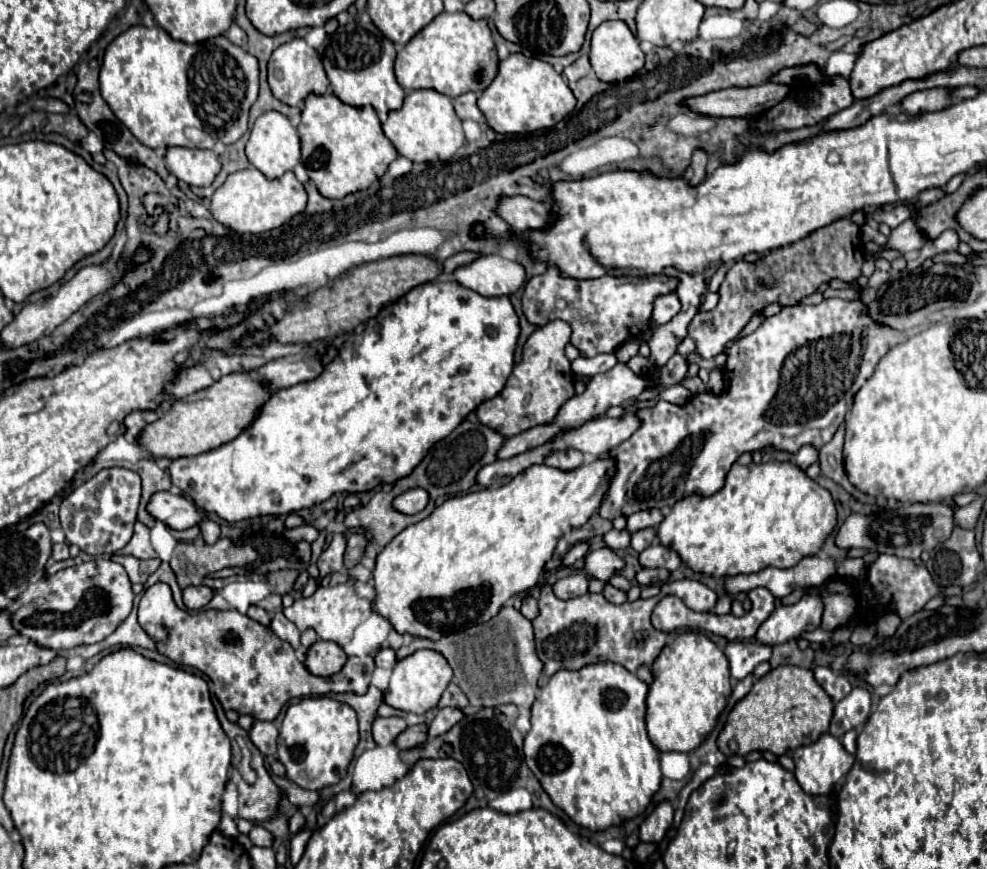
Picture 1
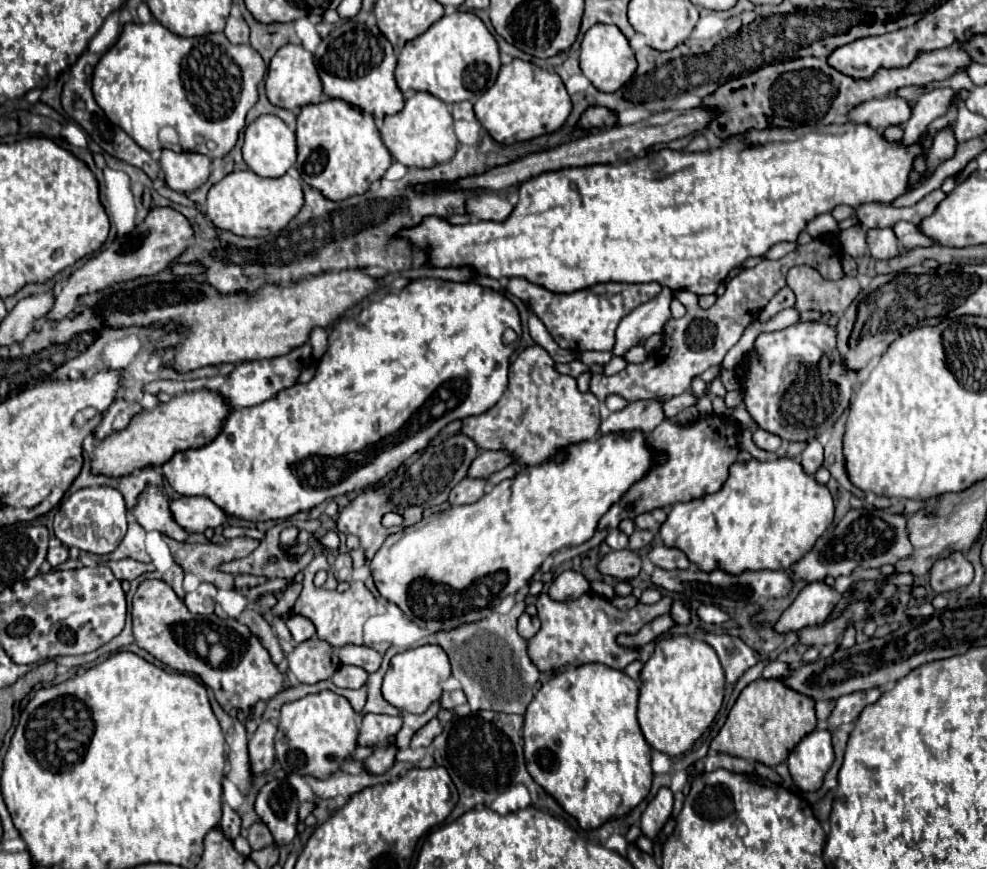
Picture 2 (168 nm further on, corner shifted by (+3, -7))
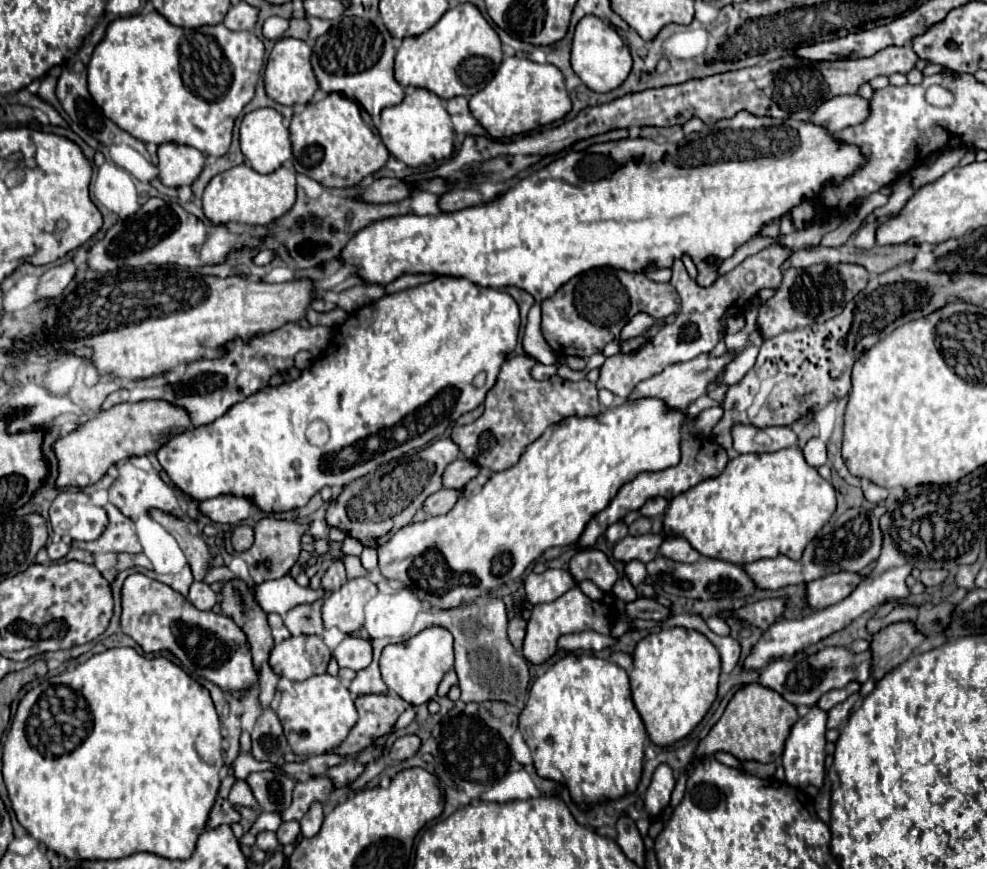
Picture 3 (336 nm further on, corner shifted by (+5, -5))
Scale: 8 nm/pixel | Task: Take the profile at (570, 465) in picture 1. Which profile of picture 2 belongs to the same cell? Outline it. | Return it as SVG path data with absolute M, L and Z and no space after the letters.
M527 347L523 353L519 353L519 357L511 363L509 367L509 385L505 389L505 393L501 395L501 399L495 403L495 407L491 407L489 411L481 413L481 415L473 415L473 417L465 417L463 419L463 427L461 433L467 435L469 439L475 441L477 449L493 449L493 451L509 451L517 463L521 465L539 465L547 459L561 459L557 457L557 451L583 441L583 439L593 439L599 431L599 399L587 391L581 393L577 389L577 381L569 375L561 375L555 371L553 367L553 359L549 357L549 353L539 347Z

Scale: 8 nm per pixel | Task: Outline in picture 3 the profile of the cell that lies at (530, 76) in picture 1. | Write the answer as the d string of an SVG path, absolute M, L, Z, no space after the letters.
M507 57L491 83L469 99L469 109L493 139L503 139L529 133L563 119L571 111L571 99L565 89L563 75L555 65L539 65L531 59Z

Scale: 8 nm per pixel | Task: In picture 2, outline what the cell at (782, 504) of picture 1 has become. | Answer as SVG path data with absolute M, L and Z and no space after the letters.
M777 457L773 461L751 459L747 463L733 463L729 469L727 483L717 493L673 505L673 509L667 515L667 521L659 529L659 535L667 547L681 549L689 557L689 561L703 571L723 569L727 573L739 575L747 569L787 571L813 547L813 543L823 535L831 521L833 497L827 485L819 485L811 475L807 475L797 459L789 457Z

